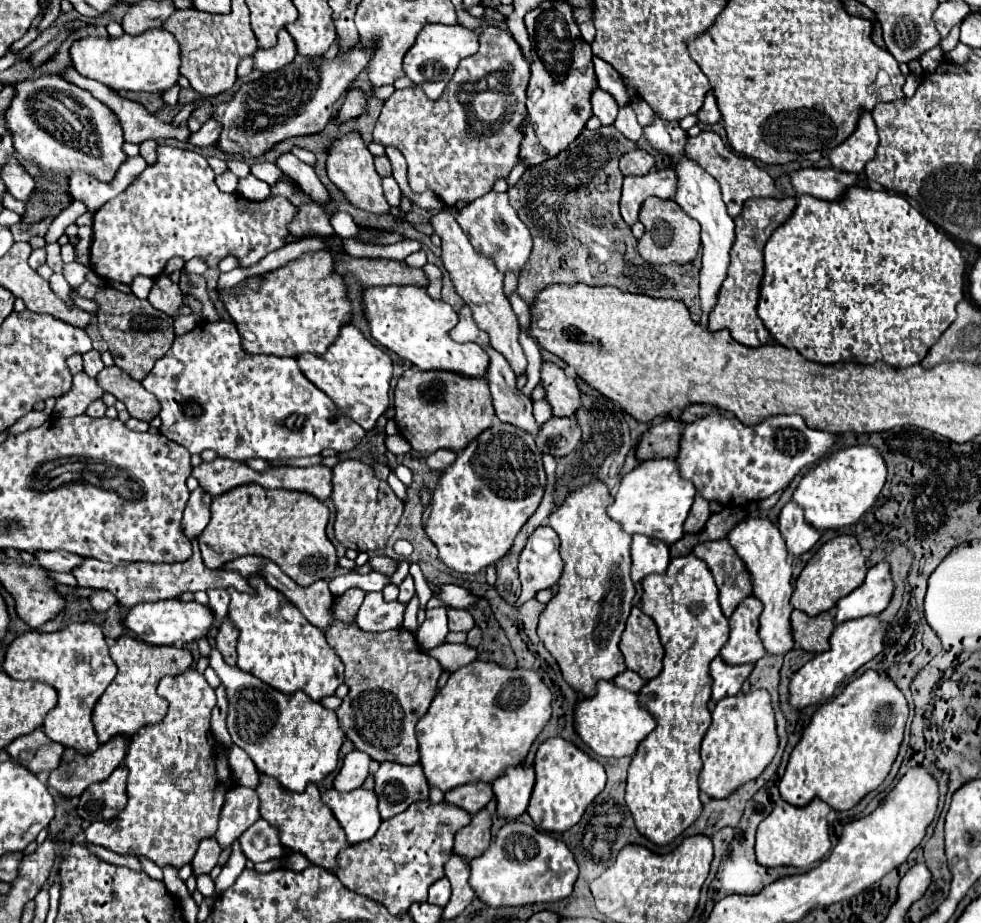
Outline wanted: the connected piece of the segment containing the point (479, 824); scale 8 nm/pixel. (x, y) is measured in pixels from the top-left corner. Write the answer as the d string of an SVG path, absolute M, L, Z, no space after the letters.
M486 809L478 811L472 817L472 823L456 833L454 853L462 855L464 861L480 857L480 853L484 853L490 845L490 825L492 825L490 813Z

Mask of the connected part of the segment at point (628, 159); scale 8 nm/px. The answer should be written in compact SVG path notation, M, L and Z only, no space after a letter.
M642 149L624 153L620 157L622 175L646 175L650 169L654 169L654 157Z

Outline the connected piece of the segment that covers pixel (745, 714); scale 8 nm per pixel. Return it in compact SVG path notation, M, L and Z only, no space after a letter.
M766 689L748 695L738 693L716 703L712 711L712 725L702 739L702 771L700 791L712 799L730 797L740 785L754 781L774 759L778 751L776 717L770 693Z

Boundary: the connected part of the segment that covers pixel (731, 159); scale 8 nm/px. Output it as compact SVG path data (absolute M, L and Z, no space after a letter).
M704 131L700 133L698 137L688 137L688 143L684 147L684 155L692 161L696 161L702 169L706 169L706 173L710 173L718 183L720 183L720 191L722 191L722 201L728 209L728 215L732 219L736 219L736 215L740 215L742 211L742 205L752 199L752 197L784 197L784 193L776 187L776 181L766 173L762 171L752 159L746 159L746 157L740 157L736 155L722 139L720 135L716 133L710 133L710 131Z

